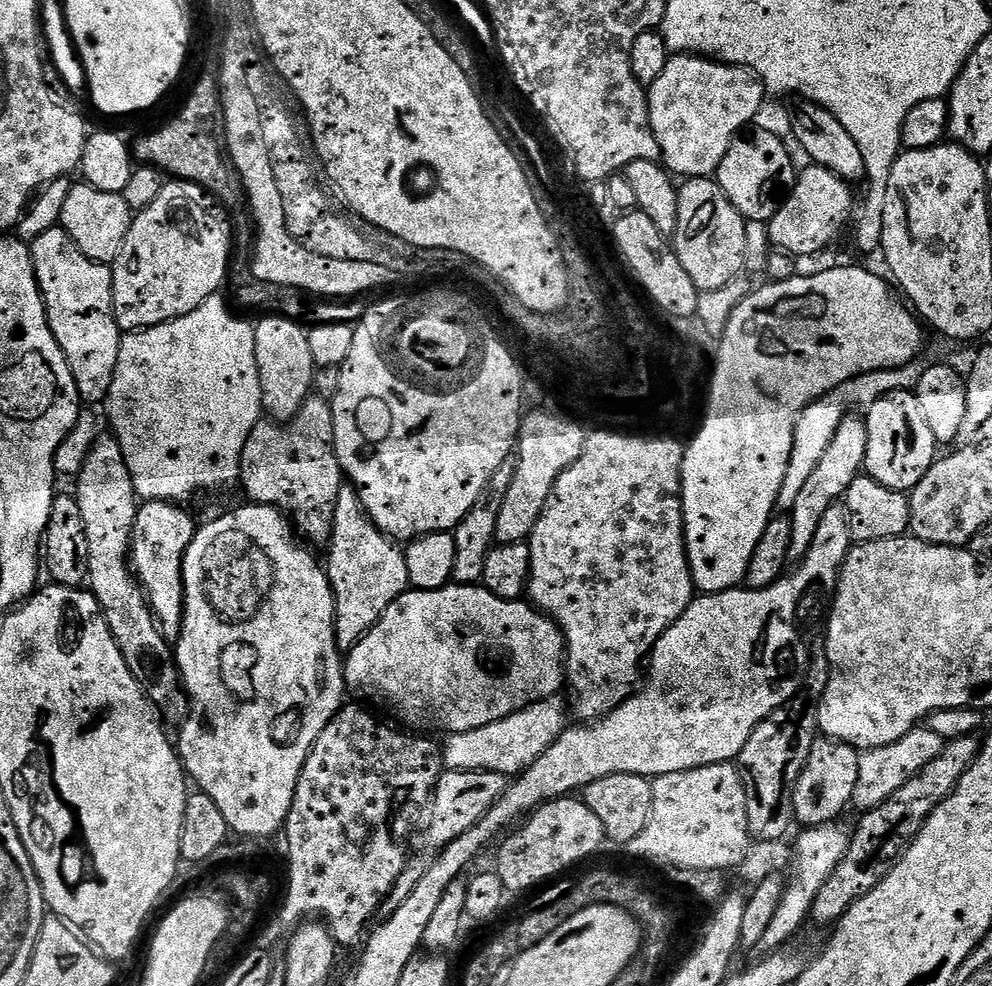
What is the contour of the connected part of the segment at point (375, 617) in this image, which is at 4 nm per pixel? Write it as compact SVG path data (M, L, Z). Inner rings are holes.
M341 486L338 490L338 502L334 508L334 530L326 551L328 551L326 571L328 580L332 583L334 606L336 607L336 644L341 653L347 654L352 651L352 646L357 644L380 621L382 614L386 614L386 610L390 610L392 603L403 592L409 591L404 548L389 536L382 535L378 526L374 526L374 522L362 506L355 488Z

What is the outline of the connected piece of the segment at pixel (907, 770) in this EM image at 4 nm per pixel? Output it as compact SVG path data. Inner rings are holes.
M918 726L890 746L871 748L860 755L858 781L854 788L851 805L860 812L877 808L886 798L900 790L910 778L921 772L926 765L937 758L946 741L927 726Z

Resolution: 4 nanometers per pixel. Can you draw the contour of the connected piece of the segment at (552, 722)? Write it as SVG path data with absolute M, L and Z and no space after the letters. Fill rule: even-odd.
M557 694L548 697L547 700L539 700L514 714L510 714L505 720L490 722L490 726L478 726L478 730L451 733L445 739L448 741L443 741L442 744L443 767L449 772L497 772L509 778L524 772L564 733L564 729L569 727L570 708L569 705L568 708L564 705L562 697L563 695Z

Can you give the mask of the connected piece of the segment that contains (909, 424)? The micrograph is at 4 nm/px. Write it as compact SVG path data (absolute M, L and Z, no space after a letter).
M915 391L888 393L880 401L867 409L866 419L868 422L868 433L866 434L866 458L864 459L864 472L874 482L882 482L895 492L911 493L913 488L926 478L933 464L938 459L938 445L926 418L922 415L922 406L918 406L918 398Z

